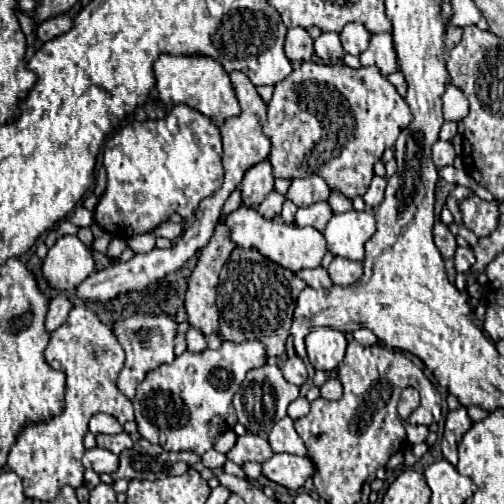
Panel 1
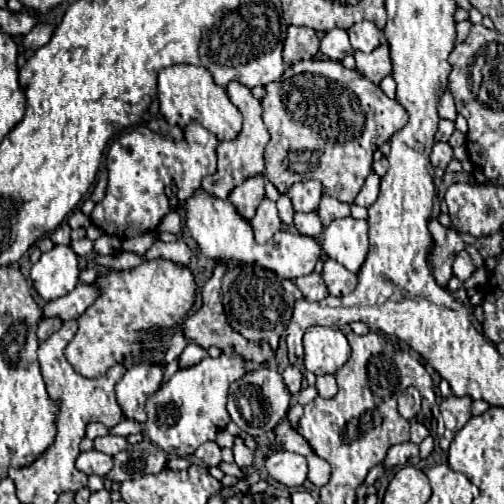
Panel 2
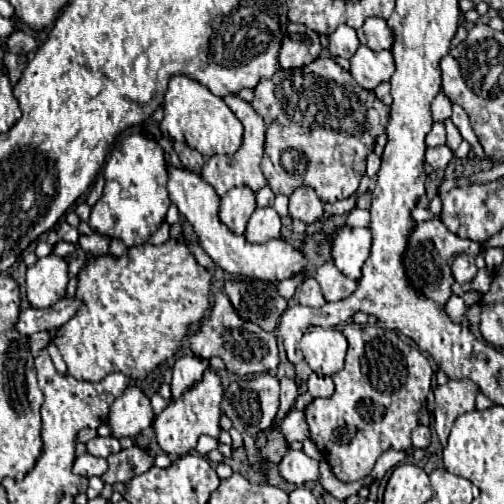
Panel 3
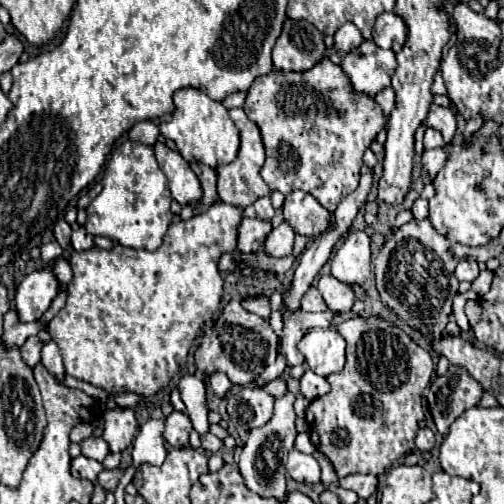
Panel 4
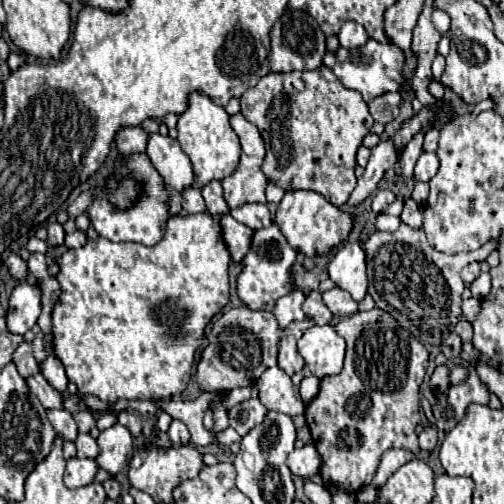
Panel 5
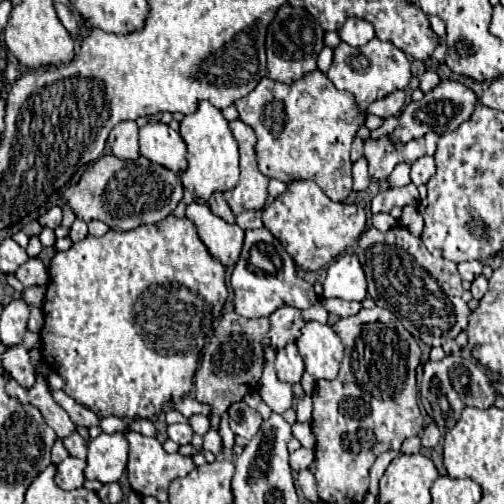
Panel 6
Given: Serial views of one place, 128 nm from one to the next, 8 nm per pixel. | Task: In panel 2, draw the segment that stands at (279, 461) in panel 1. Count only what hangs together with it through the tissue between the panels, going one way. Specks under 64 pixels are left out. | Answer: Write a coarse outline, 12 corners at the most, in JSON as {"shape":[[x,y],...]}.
{"shape":[[294,452],[266,458],[266,470],[284,486],[302,486],[308,462]]}

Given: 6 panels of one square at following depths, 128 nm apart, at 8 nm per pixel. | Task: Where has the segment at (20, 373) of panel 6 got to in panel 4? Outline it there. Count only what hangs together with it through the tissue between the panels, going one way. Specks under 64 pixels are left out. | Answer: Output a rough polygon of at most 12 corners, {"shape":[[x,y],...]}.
{"shape":[[30,336],[20,348],[26,366],[34,368],[40,362],[42,342]]}

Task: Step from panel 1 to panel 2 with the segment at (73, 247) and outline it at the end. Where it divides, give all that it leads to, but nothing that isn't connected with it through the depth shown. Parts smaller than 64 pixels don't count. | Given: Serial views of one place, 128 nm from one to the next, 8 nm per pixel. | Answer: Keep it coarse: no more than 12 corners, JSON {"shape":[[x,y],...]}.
{"shape":[[54,246],[30,268],[46,302],[78,284],[78,256]]}

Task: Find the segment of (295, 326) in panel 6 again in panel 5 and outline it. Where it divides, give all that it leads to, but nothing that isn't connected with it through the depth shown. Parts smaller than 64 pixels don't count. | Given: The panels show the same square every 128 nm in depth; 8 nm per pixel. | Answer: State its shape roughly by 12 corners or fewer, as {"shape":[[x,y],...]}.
{"shape":[[300,290],[282,296],[274,316],[284,330],[294,320],[304,320]]}

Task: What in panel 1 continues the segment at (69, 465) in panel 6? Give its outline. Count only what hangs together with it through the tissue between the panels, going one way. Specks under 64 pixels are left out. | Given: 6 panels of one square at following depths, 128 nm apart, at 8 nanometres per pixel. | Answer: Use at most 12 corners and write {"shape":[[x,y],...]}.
{"shape":[[104,448],[86,450],[82,464],[112,474],[118,456]]}

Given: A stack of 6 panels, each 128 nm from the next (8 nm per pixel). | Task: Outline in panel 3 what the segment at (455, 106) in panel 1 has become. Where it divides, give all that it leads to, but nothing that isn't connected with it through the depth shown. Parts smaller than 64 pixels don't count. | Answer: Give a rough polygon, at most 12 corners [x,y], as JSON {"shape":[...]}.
{"shape":[[444,92],[432,102],[432,116],[436,122],[450,118],[450,100]]}

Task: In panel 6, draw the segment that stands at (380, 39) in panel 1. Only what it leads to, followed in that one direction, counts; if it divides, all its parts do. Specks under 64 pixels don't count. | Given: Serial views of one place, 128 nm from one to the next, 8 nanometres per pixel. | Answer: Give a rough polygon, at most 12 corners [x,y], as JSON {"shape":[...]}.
{"shape":[[374,38],[340,42],[326,76],[362,112],[406,88],[400,48]]}

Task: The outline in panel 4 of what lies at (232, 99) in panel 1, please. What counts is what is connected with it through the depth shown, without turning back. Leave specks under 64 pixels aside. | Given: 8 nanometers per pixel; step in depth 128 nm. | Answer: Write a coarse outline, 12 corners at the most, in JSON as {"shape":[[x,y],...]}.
{"shape":[[174,94],[158,128],[184,160],[216,170],[238,156],[240,132],[222,102]]}

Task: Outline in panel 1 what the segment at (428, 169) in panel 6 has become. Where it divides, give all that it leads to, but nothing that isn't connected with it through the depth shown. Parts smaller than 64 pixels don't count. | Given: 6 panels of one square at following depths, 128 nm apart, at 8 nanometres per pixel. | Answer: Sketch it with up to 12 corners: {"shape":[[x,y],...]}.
{"shape":[[438,140],[432,146],[432,162],[436,168],[454,162],[454,146]]}

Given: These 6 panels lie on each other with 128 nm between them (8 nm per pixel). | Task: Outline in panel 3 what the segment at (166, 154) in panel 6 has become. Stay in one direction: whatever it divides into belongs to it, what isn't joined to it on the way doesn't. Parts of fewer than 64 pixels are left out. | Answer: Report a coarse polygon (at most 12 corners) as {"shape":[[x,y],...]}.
{"shape":[[168,164],[168,192],[224,272],[280,282],[306,256],[278,238],[250,244],[218,218],[202,176]]}

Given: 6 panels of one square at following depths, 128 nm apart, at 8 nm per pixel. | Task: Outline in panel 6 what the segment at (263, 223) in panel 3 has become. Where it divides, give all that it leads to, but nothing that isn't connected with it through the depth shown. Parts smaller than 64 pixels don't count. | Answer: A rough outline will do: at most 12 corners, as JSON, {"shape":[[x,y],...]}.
{"shape":[[188,204],[186,218],[210,254],[234,266],[244,240],[238,224]]}

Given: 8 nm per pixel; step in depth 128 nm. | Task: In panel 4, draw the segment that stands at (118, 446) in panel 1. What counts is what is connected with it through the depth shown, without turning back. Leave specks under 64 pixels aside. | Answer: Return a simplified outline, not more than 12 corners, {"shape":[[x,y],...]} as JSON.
{"shape":[[102,438],[80,442],[82,456],[102,462],[108,444]]}

